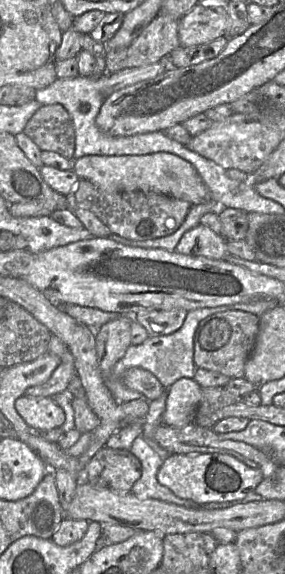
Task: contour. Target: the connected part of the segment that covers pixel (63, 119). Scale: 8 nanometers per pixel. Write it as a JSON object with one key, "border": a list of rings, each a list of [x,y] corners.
{"border":[[[61,104],[39,108],[24,128],[24,133],[41,149],[74,161],[75,132],[68,111]]]}

